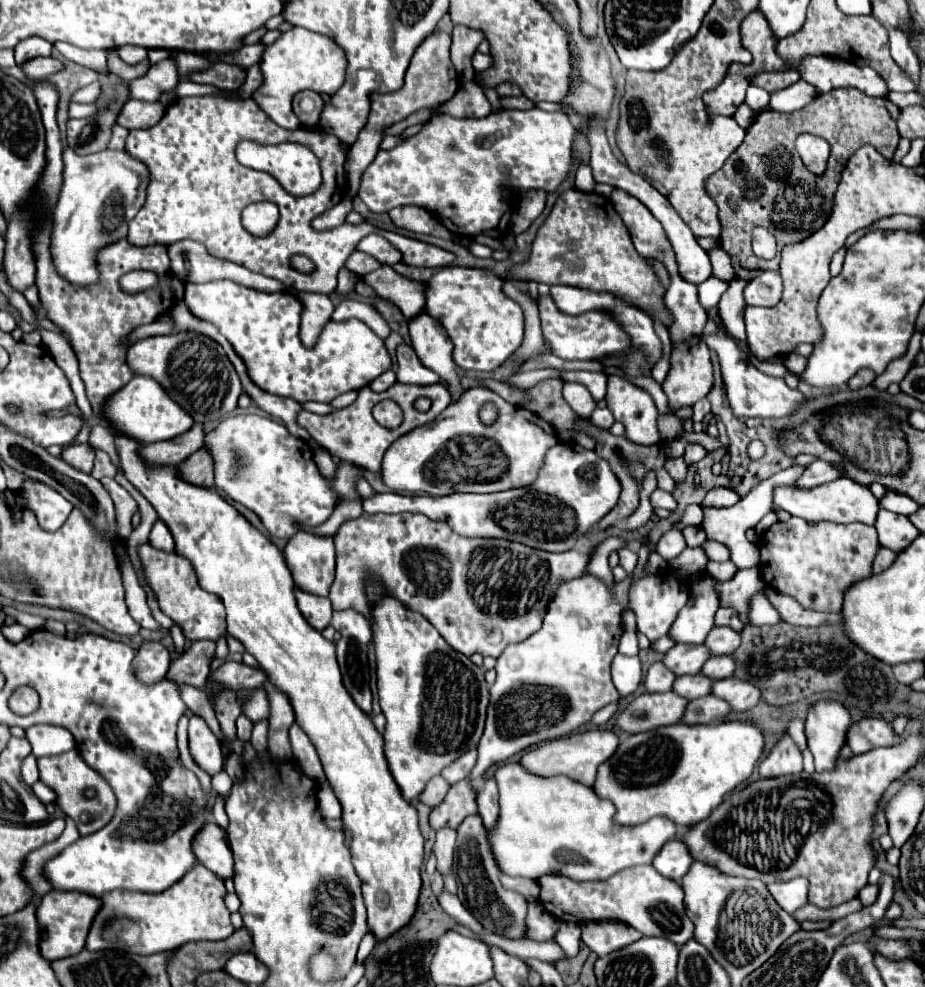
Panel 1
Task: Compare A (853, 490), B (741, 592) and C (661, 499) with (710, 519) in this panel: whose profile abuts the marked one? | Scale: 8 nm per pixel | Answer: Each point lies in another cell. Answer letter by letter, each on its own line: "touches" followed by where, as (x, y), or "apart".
A: touches (771, 501)
B: touches (747, 568)
C: apart

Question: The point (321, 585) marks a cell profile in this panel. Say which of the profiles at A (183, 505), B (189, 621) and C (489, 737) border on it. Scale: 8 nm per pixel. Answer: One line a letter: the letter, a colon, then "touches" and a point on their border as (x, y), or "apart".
A: touches (288, 568)
B: apart
C: apart

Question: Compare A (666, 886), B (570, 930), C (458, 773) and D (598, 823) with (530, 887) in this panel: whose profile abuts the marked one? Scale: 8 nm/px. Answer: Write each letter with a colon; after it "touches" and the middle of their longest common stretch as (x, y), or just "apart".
A: touches (538, 889)
B: apart
C: apart
D: touches (518, 876)

